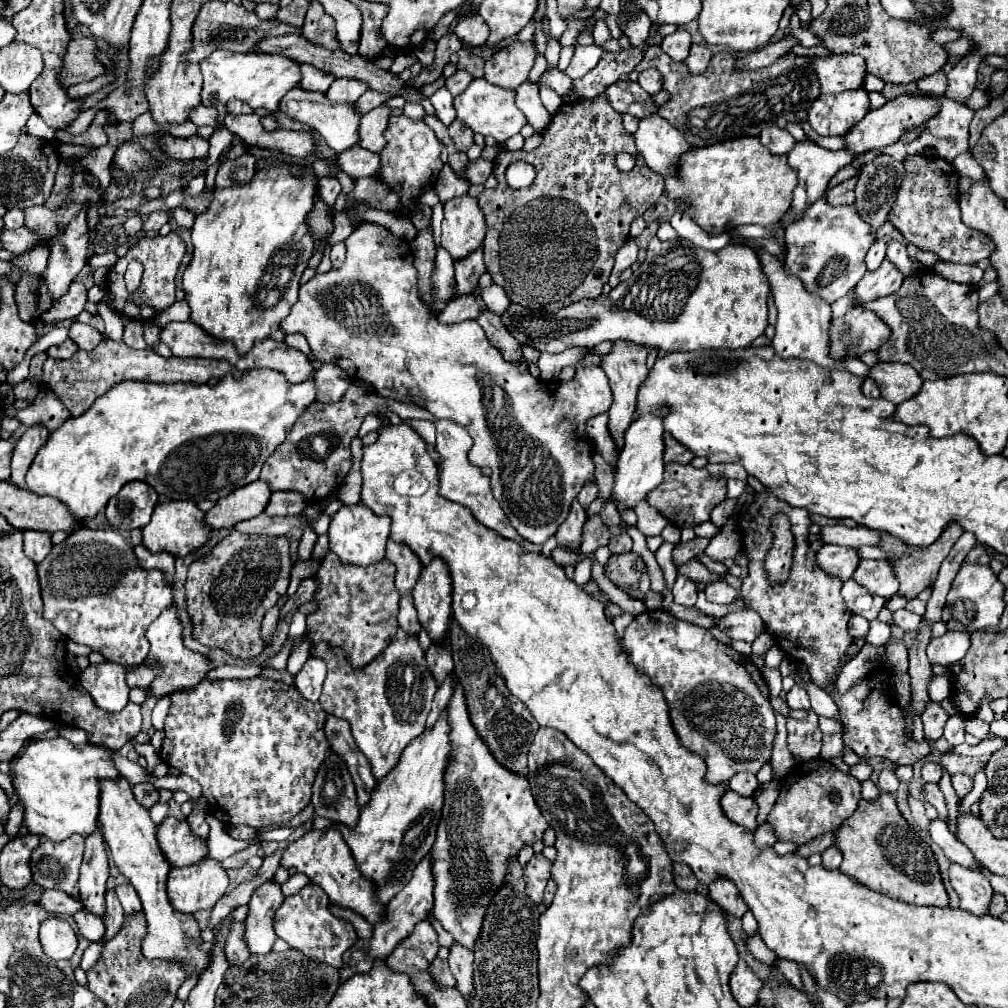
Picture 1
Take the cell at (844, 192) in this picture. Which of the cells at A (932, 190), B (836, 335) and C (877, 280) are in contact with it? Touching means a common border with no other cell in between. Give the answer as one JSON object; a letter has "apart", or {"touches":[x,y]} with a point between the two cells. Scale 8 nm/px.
{"A":"apart","B":"apart","C":"apart"}

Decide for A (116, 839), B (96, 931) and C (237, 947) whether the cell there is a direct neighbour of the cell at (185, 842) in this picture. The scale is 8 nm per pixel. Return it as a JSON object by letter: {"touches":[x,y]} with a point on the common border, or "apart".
{"A":{"touches":[161,848]},"B":"apart","C":"apart"}

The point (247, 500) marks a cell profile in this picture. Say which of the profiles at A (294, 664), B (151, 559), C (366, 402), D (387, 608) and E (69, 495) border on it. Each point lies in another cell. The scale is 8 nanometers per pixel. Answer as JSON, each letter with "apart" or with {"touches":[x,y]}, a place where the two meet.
{"A":"apart","B":"apart","C":{"touches":[267,483]},"D":"apart","E":{"touches":[237,489]}}

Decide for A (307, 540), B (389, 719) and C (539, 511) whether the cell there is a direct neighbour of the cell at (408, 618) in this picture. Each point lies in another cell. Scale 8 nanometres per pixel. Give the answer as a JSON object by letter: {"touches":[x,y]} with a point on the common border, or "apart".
{"A":"apart","B":{"touches":[407,632]},"C":"apart"}

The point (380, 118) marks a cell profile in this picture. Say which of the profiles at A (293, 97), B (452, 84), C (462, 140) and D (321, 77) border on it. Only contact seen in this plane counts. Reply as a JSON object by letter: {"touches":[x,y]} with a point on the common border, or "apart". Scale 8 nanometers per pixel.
{"A":{"touches":[358,130]},"B":"apart","C":"apart","D":"apart"}

